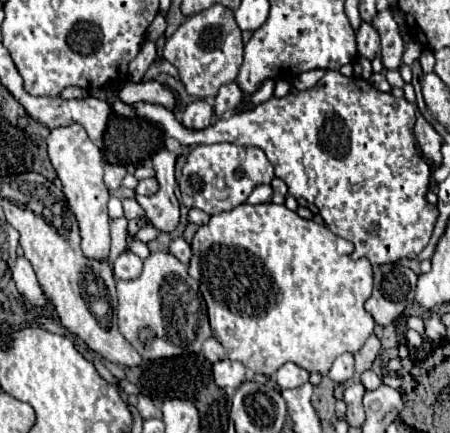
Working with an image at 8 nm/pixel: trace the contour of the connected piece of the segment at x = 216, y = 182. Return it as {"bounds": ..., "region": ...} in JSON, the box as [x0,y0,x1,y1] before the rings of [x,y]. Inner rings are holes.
{"bounds":[179,143,275,215],"region":[[[231,143],[195,145],[187,155],[187,163],[179,179],[181,203],[189,209],[197,207],[209,215],[215,215],[245,203],[257,185],[271,183],[273,177],[275,175],[269,159],[257,147],[239,147]],[[213,167],[215,167],[215,179],[213,179]]]}

